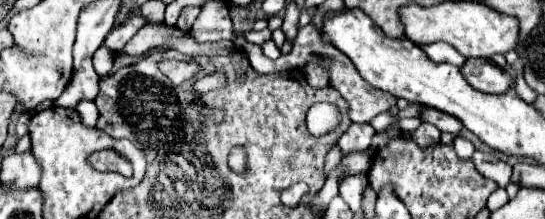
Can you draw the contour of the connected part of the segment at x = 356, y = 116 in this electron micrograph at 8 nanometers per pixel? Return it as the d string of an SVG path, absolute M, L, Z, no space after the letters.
M310 23L302 29L298 29L298 37L294 41L294 47L292 51L286 55L286 57L280 57L276 61L268 61L266 57L260 55L260 47L258 45L252 45L244 35L236 35L234 39L234 47L248 53L248 59L250 59L250 65L258 71L258 73L282 73L282 71L290 71L290 69L302 69L306 67L308 63L316 63L316 65L322 65L327 67L329 73L330 87L336 87L336 91L340 91L340 95L350 103L350 119L354 123L368 123L372 117L376 117L378 113L382 111L388 111L390 107L396 105L396 99L392 95L386 95L384 91L368 85L358 69L354 67L352 61L341 51L332 47L328 41L324 41L322 33Z

